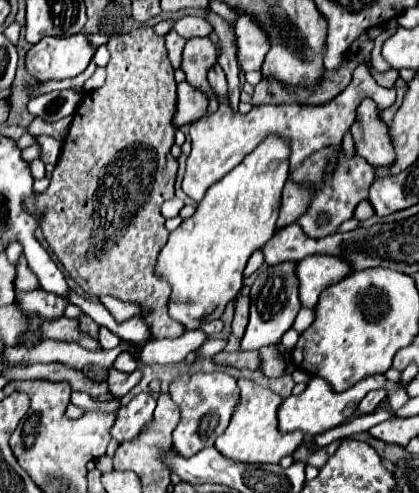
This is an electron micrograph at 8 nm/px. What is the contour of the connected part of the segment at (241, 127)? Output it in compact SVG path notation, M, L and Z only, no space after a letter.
M364 62L353 74L351 84L331 102L323 106L299 106L299 104L277 104L277 106L253 106L247 114L233 114L227 104L219 104L217 112L205 114L203 118L195 120L191 124L191 142L193 150L187 158L187 170L183 178L185 194L197 204L205 196L211 184L221 180L227 172L231 172L241 160L253 152L259 142L265 140L267 134L277 134L281 138L287 138L291 142L291 156L289 167L291 170L299 166L307 156L313 152L325 148L325 146L339 146L343 140L343 134L351 128L351 124L357 118L357 108L363 98L371 98L377 104L377 114L381 114L385 108L389 108L395 102L395 90L381 88L373 76L369 74L369 67Z

